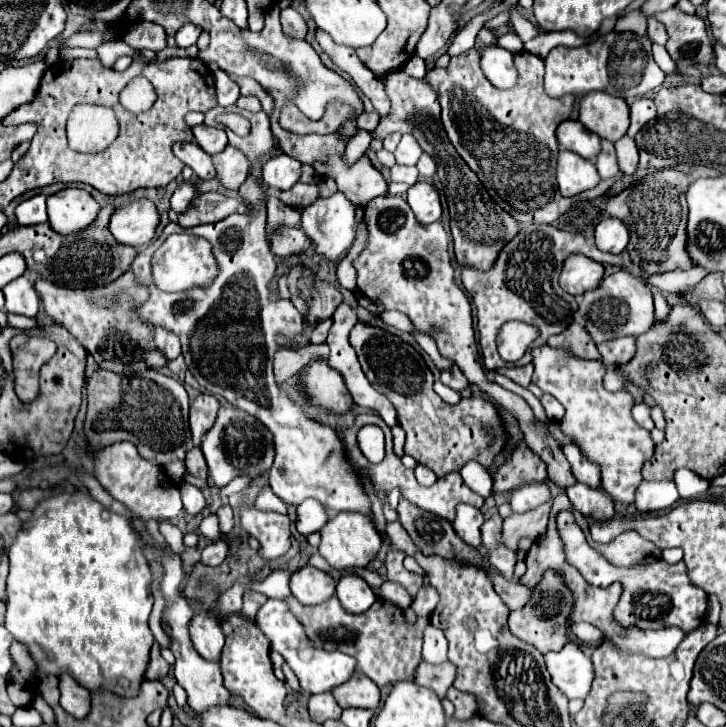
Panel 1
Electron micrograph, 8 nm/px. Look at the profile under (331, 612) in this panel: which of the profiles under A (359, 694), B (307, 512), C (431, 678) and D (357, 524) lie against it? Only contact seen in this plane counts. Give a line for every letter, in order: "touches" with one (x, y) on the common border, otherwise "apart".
A: touches (369, 678)
B: apart
C: touches (415, 669)
D: apart

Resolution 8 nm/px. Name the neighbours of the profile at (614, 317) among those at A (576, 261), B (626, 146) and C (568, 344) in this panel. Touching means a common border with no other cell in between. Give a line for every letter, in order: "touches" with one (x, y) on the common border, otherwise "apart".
A: touches (593, 289)
B: apart
C: touches (587, 330)

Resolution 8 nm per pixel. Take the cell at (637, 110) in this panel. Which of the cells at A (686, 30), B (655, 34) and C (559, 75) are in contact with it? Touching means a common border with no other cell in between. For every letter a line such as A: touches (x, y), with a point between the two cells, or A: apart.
A: apart
B: apart
C: touches (637, 97)

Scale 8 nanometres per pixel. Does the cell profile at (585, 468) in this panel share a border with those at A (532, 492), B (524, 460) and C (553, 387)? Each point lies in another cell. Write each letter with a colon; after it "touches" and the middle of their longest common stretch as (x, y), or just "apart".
A: apart
B: apart
C: touches (590, 460)

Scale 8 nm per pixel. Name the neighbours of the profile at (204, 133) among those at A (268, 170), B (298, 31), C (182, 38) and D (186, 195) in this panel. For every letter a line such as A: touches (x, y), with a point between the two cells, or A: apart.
A: apart
B: apart
C: apart
D: apart

